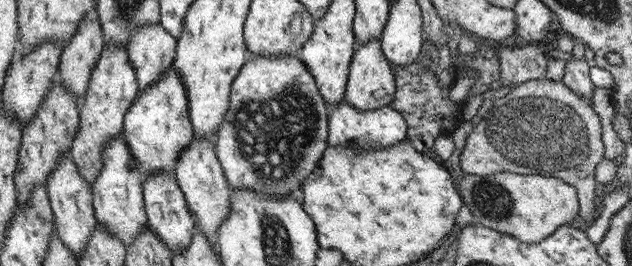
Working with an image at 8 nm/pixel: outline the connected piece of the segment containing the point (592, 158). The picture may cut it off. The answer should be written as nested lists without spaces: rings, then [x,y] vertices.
[[[531,80],[513,86],[507,96],[493,100],[485,120],[467,136],[459,156],[465,174],[493,176],[497,172],[559,178],[577,188],[579,220],[593,226],[603,212],[603,186],[597,184],[597,166],[605,158],[605,126],[589,100],[573,96],[561,82]]]

